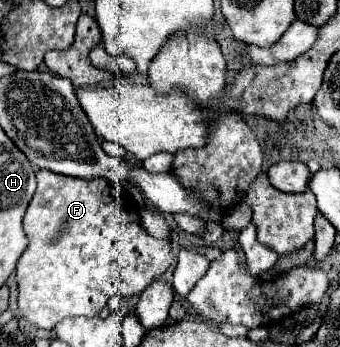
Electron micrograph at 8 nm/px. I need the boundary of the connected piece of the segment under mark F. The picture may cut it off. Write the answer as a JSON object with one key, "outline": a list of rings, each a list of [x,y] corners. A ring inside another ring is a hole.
{"outline":[[[40,169],[36,179],[38,187],[24,215],[24,231],[30,239],[30,245],[16,265],[16,281],[20,291],[18,313],[34,325],[42,329],[54,329],[54,325],[66,317],[96,317],[112,295],[140,295],[172,265],[172,241],[148,235],[140,223],[140,215],[134,217],[134,209],[131,209],[130,217],[129,211],[120,205],[125,194],[106,179],[82,181],[74,177],[62,177],[46,169]]]}

